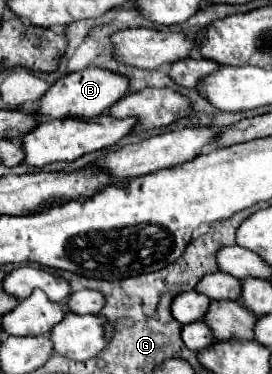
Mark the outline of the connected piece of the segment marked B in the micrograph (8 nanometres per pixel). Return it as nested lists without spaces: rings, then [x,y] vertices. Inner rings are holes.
[[[83,68],[79,72],[69,72],[61,76],[51,88],[41,96],[37,108],[33,110],[35,118],[45,120],[45,118],[95,118],[103,112],[107,112],[113,102],[121,100],[127,94],[129,80],[121,74],[103,70],[103,68]]]

